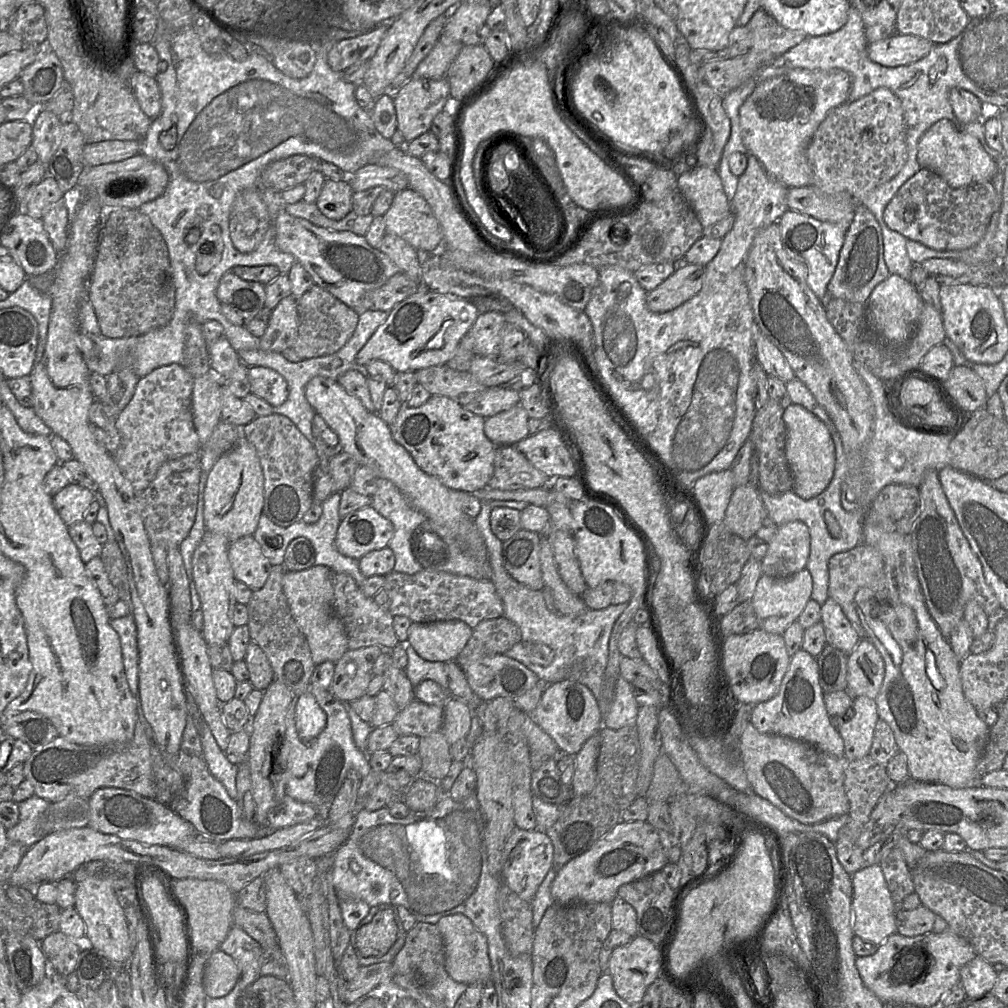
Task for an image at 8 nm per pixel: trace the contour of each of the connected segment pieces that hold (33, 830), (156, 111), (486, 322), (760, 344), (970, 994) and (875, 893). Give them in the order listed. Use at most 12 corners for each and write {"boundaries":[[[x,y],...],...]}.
{"boundaries":[[[37,796],[17,803],[18,823],[8,840],[31,847],[45,835],[39,818],[49,802]],[[137,70],[129,85],[151,121],[162,111],[156,79]],[[480,313],[468,332],[475,356],[498,356],[504,313]],[[757,329],[755,358],[784,383],[796,377],[784,355]],[[976,956],[960,970],[969,1000],[990,993],[993,965]],[[881,866],[852,875],[852,929],[880,945],[897,933]]]}

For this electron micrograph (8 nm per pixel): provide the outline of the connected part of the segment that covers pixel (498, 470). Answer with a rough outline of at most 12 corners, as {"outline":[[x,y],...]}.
{"outline":[[514,445],[496,446],[488,486],[500,490],[542,487],[549,476]]}

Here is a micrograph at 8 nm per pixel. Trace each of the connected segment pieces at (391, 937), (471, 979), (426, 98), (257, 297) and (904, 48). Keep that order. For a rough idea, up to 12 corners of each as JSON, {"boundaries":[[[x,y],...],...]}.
{"boundaries":[[[393,908],[352,933],[359,957],[383,956],[399,936]],[[462,914],[436,925],[444,967],[466,985],[491,981],[487,940]],[[411,77],[393,91],[406,143],[450,99],[446,78]],[[227,272],[216,296],[248,323],[265,308],[265,285]],[[895,33],[868,44],[868,57],[885,67],[915,63],[933,43]]]}

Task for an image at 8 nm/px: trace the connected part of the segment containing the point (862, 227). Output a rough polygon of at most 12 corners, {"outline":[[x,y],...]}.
{"outline":[[856,203],[831,298],[866,304],[890,275],[882,231]]}

